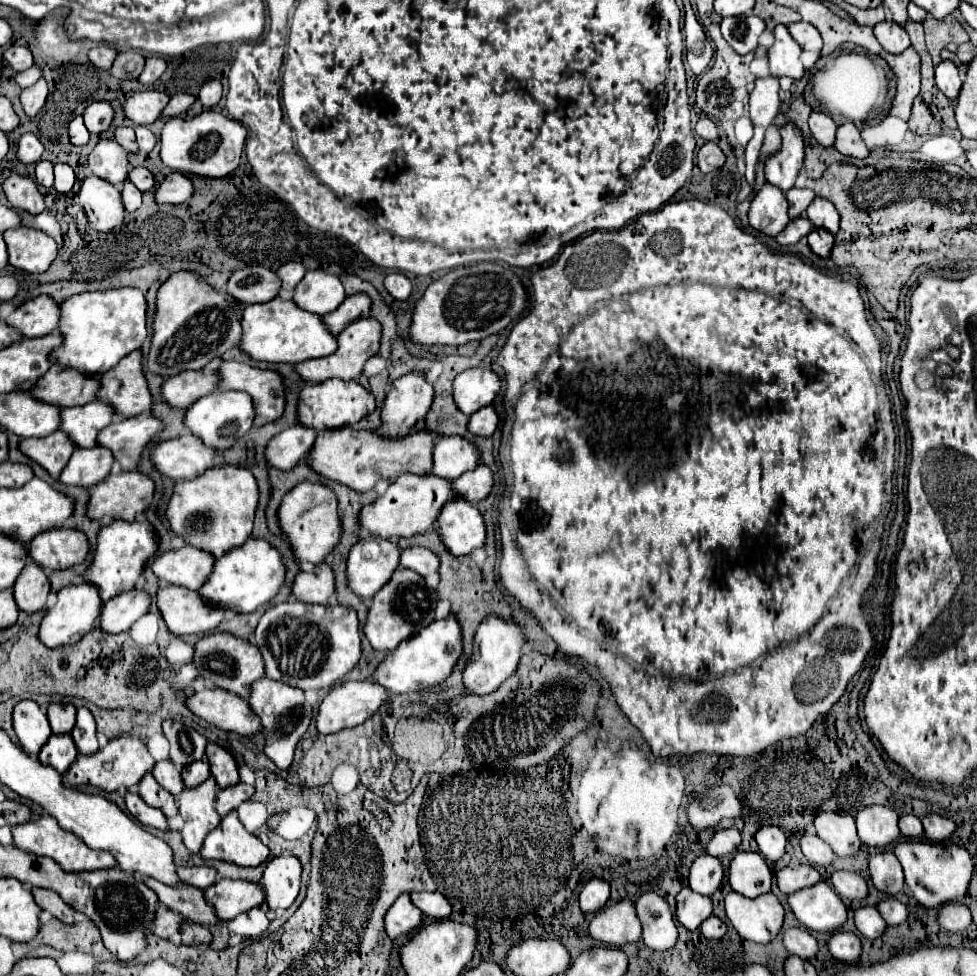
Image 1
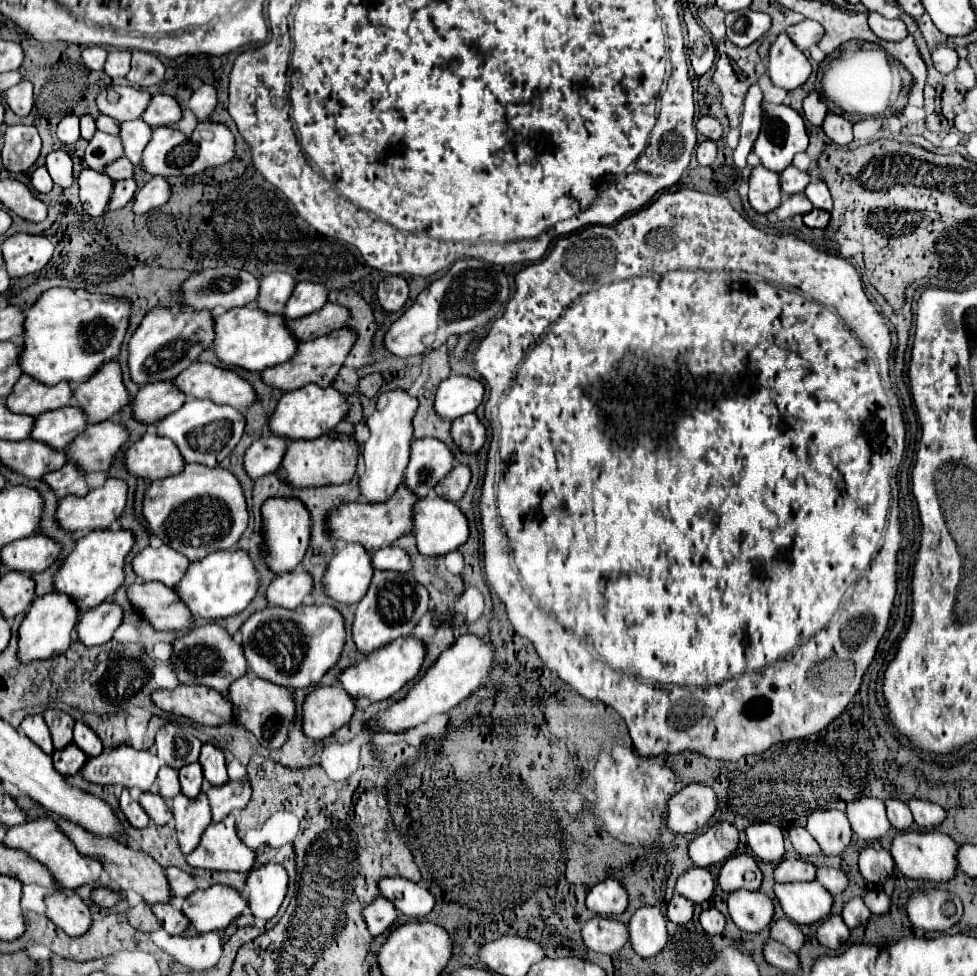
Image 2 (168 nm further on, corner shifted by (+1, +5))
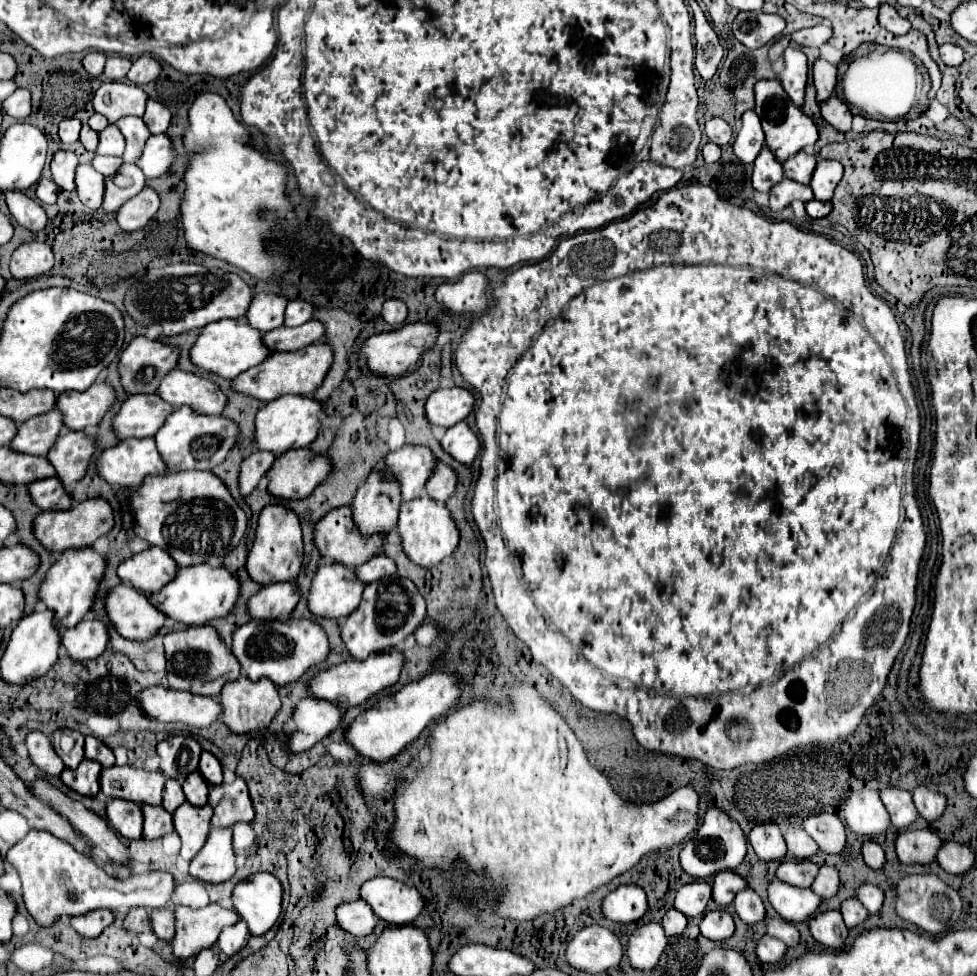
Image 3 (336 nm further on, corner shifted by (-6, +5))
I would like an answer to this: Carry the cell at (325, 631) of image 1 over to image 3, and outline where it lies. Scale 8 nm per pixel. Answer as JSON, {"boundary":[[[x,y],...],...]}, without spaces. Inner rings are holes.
{"boundary":[[[292,617],[288,621],[264,621],[254,619],[238,627],[232,635],[232,653],[244,667],[252,681],[260,677],[272,679],[276,685],[290,685],[308,673],[310,667],[326,661],[330,653],[330,643],[324,627],[312,619]]]}

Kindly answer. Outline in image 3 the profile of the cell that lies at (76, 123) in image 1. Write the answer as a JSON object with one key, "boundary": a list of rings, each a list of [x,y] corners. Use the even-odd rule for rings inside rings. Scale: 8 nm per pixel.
{"boundary":[[[64,119],[60,123],[60,129],[58,129],[58,135],[64,143],[76,143],[78,137],[80,137],[80,119]]]}

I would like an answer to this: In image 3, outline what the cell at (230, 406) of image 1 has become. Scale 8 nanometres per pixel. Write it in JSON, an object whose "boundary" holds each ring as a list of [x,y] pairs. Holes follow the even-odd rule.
{"boundary":[[[178,407],[156,433],[156,445],[166,467],[172,471],[214,469],[234,447],[236,435],[240,435],[236,423],[232,423],[232,419],[224,419],[224,415],[196,415],[192,407]]]}

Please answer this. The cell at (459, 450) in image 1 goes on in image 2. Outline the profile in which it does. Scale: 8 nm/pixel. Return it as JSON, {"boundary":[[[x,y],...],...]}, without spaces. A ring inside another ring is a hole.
{"boundary":[[[437,439],[411,443],[411,457],[405,471],[405,485],[417,497],[425,497],[453,467],[453,455]]]}

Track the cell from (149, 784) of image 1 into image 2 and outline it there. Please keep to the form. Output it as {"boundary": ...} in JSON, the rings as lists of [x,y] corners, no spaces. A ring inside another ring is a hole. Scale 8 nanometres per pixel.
{"boundary":[[[141,793],[139,803],[141,803],[141,807],[145,809],[145,813],[149,815],[149,819],[151,819],[155,825],[167,825],[167,823],[173,819],[171,807],[169,807],[167,801],[161,799],[157,793]]]}

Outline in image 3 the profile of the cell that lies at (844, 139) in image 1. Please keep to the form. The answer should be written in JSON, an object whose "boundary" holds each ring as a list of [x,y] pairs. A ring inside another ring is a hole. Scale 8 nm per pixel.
{"boundary":[[[832,95],[828,101],[822,103],[822,117],[836,127],[840,133],[848,133],[852,129],[852,113],[844,101],[840,101],[836,95]]]}

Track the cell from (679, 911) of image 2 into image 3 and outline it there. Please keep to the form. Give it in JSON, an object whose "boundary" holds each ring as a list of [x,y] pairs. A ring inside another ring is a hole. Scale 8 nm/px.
{"boundary":[[[672,907],[672,909],[664,915],[662,925],[664,925],[664,931],[666,931],[668,937],[680,935],[680,933],[686,929],[686,925],[688,925],[688,917],[686,917],[686,915],[680,915],[680,911],[676,911],[676,909]]]}

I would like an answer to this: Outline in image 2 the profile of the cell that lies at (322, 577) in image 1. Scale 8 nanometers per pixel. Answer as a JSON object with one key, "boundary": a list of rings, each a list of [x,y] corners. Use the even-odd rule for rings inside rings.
{"boundary":[[[297,569],[291,573],[277,575],[271,585],[265,591],[265,599],[269,607],[285,607],[285,609],[297,609],[305,597],[311,593],[311,579],[305,575],[305,571]]]}

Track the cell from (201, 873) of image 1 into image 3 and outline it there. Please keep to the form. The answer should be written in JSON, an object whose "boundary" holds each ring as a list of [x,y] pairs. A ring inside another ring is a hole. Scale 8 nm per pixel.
{"boundary":[[[30,829],[26,837],[6,853],[6,861],[18,871],[26,909],[40,925],[50,925],[58,915],[84,915],[100,907],[166,907],[176,889],[176,879],[166,871],[148,871],[142,875],[130,875],[126,881],[118,881],[106,875],[106,871],[90,857],[78,853],[70,843],[52,837],[48,831],[36,829]]]}

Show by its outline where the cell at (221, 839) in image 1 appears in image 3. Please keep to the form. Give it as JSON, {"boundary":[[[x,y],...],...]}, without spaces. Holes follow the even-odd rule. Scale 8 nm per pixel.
{"boundary":[[[214,827],[202,851],[190,861],[190,875],[206,883],[222,883],[234,873],[236,853],[232,847],[232,827]]]}

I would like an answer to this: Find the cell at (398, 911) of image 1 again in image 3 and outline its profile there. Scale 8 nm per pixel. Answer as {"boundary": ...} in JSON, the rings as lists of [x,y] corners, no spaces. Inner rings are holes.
{"boundary":[[[362,899],[340,905],[336,909],[336,921],[340,927],[344,927],[344,931],[356,937],[366,937],[376,927],[376,915],[372,915],[372,909],[368,909],[368,903]]]}

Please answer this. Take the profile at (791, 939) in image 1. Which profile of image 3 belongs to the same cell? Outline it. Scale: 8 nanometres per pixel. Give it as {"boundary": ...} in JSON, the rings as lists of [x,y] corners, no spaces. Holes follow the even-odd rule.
{"boundary":[[[784,919],[768,921],[768,935],[784,941],[788,947],[794,947],[800,943],[800,931],[796,929],[794,923],[784,921]]]}

